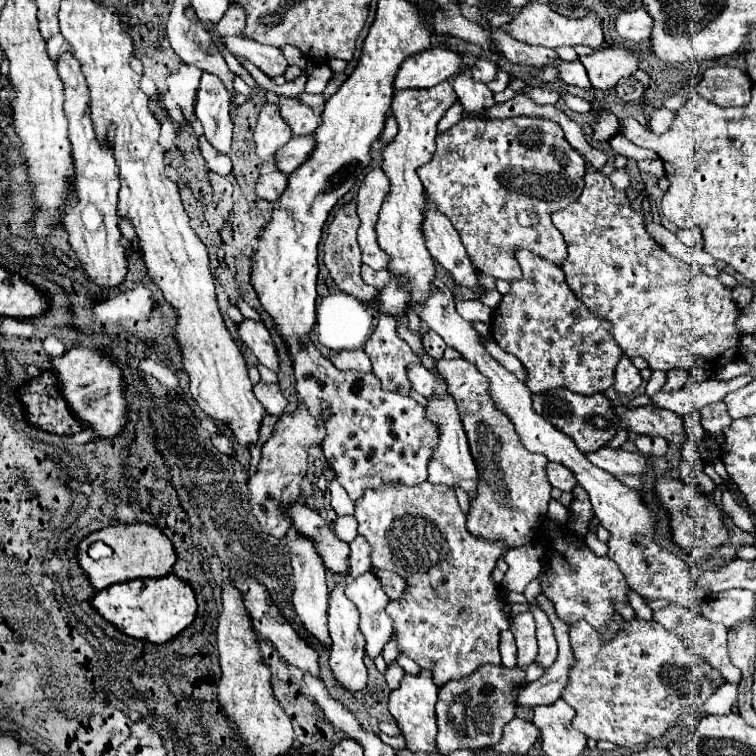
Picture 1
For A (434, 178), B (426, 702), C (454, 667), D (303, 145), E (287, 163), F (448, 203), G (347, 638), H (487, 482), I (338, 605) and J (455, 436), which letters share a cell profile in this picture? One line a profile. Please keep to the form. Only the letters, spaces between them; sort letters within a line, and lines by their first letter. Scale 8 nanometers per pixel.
A F
B
C
D E
G I
H
J

